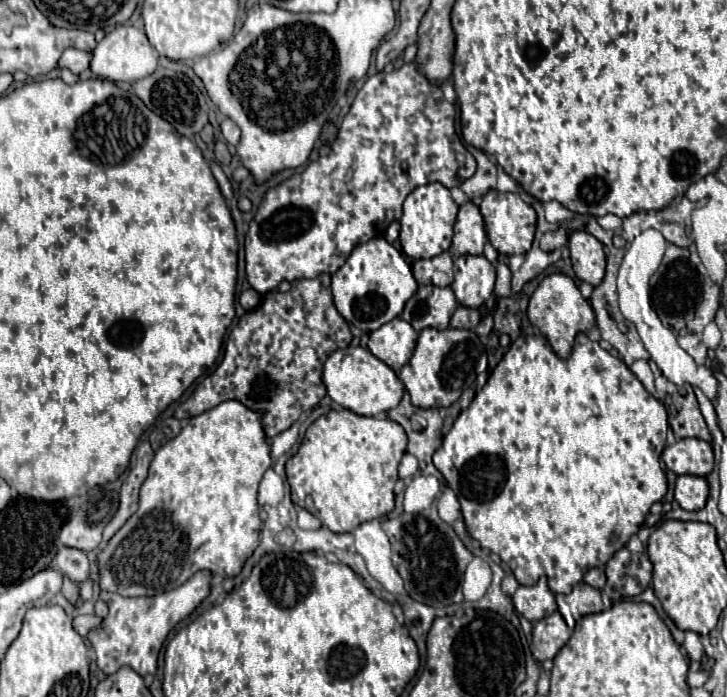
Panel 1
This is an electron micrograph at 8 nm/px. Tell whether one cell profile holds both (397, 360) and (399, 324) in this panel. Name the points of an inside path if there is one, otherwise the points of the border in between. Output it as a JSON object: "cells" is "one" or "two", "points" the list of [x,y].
{"cells":"one","points":[[407,334]]}

